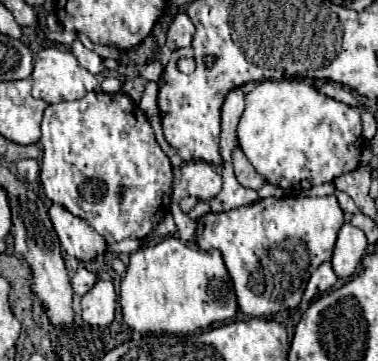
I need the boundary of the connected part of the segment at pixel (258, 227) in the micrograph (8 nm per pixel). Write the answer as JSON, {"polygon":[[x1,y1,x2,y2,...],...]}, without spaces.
{"polygon":[[324,196,324,198,264,198,254,202,252,206,242,206,234,208,228,212,208,212,198,218,198,228,196,228,196,242,202,250,220,250,224,264,228,268,228,274,232,278,234,290,236,290,236,300,240,312,248,316,270,316,272,314,272,300,270,294,274,290,274,280,270,274,270,246,284,242,286,240,286,264,296,264,296,306,302,300,304,288,308,284,310,274,322,264,332,260,332,250,336,244,336,234,340,226,344,224,344,212,340,210,338,202,334,196]]}

